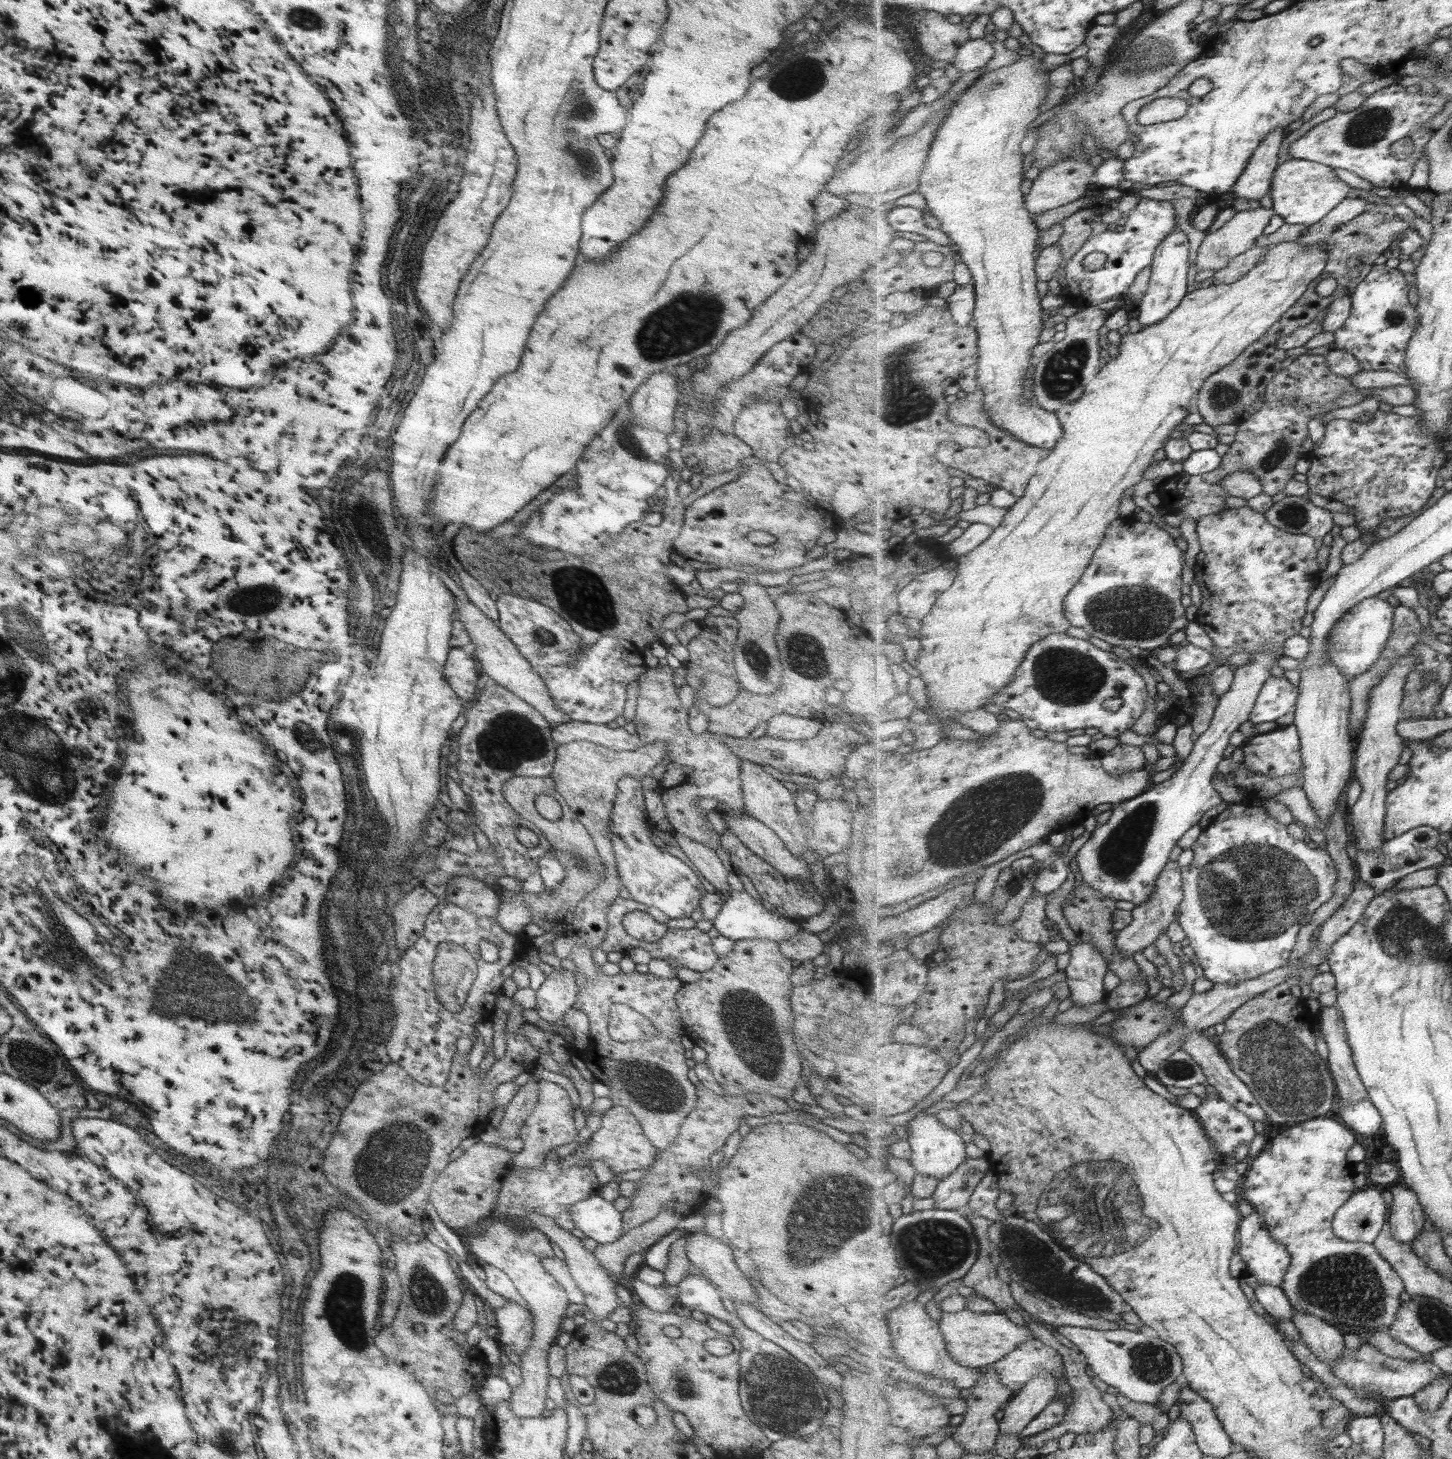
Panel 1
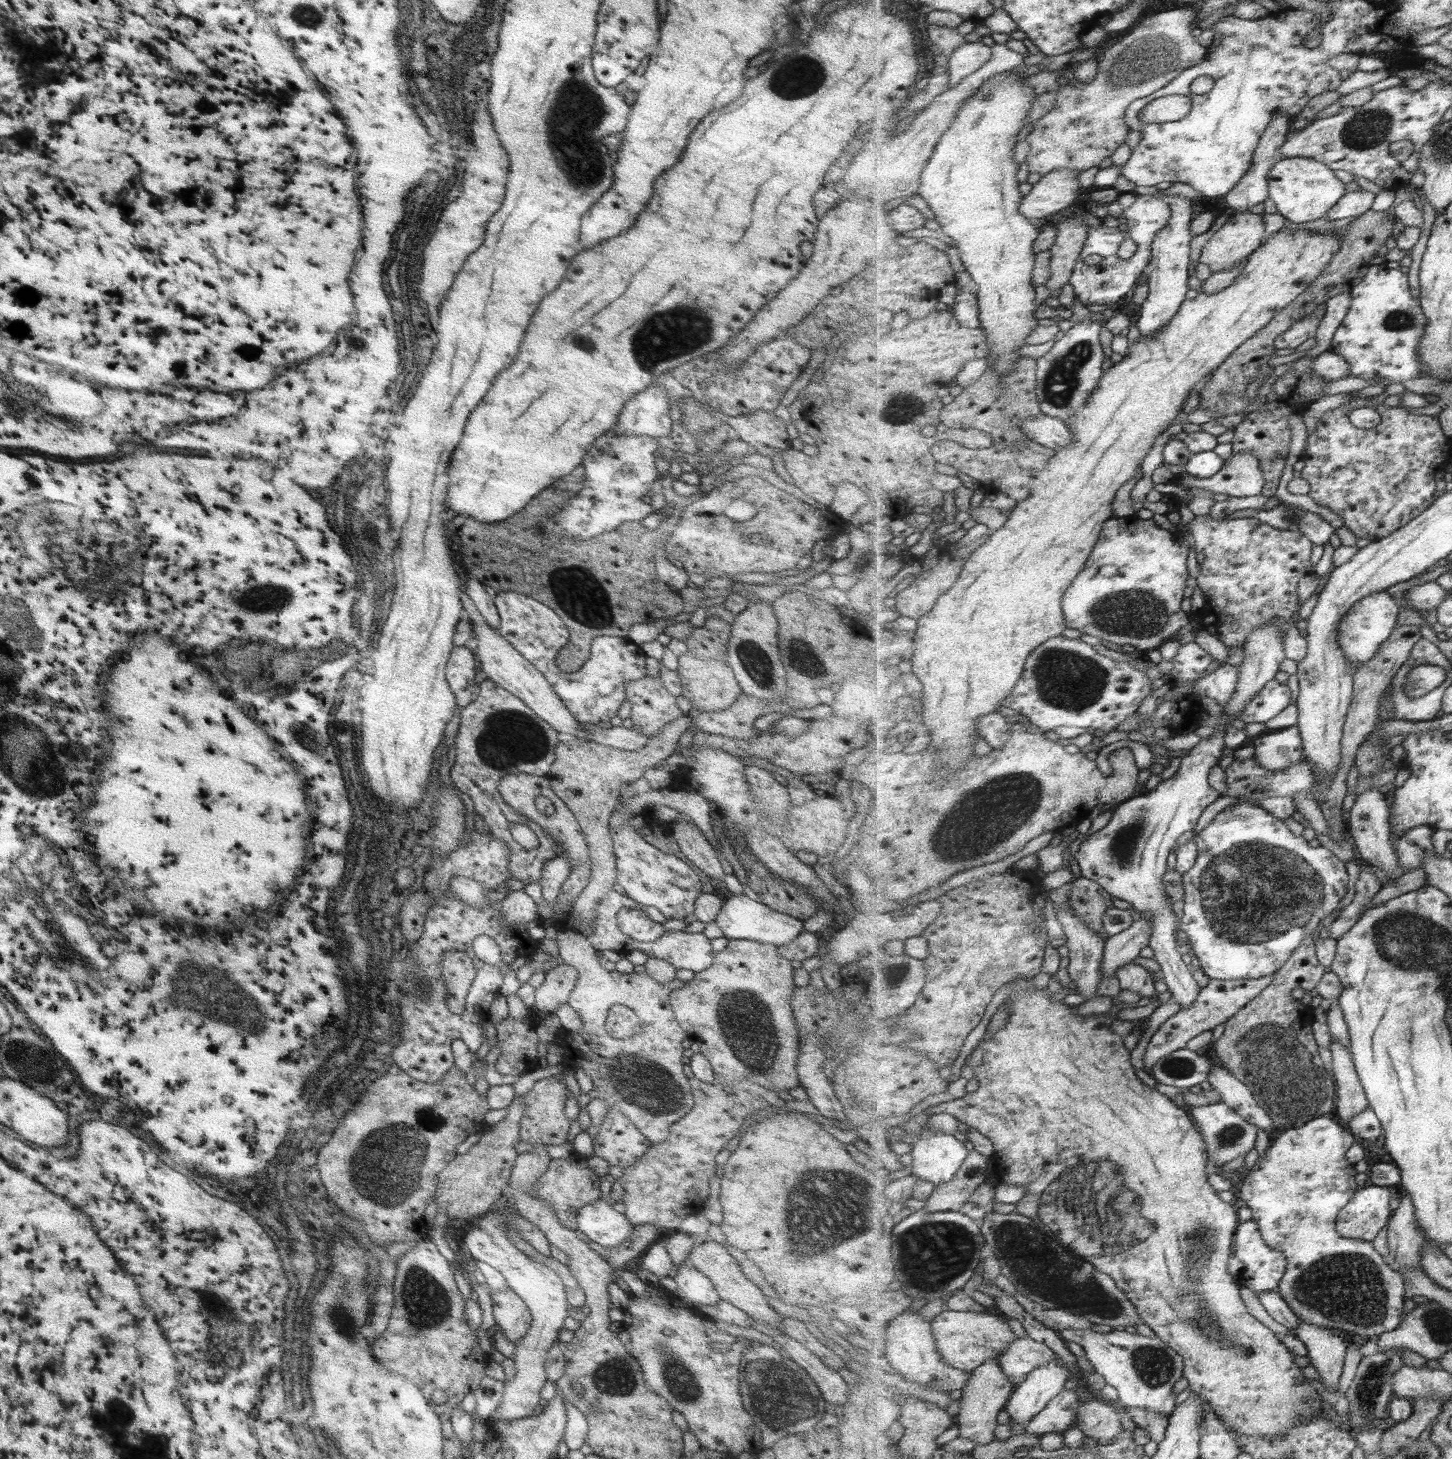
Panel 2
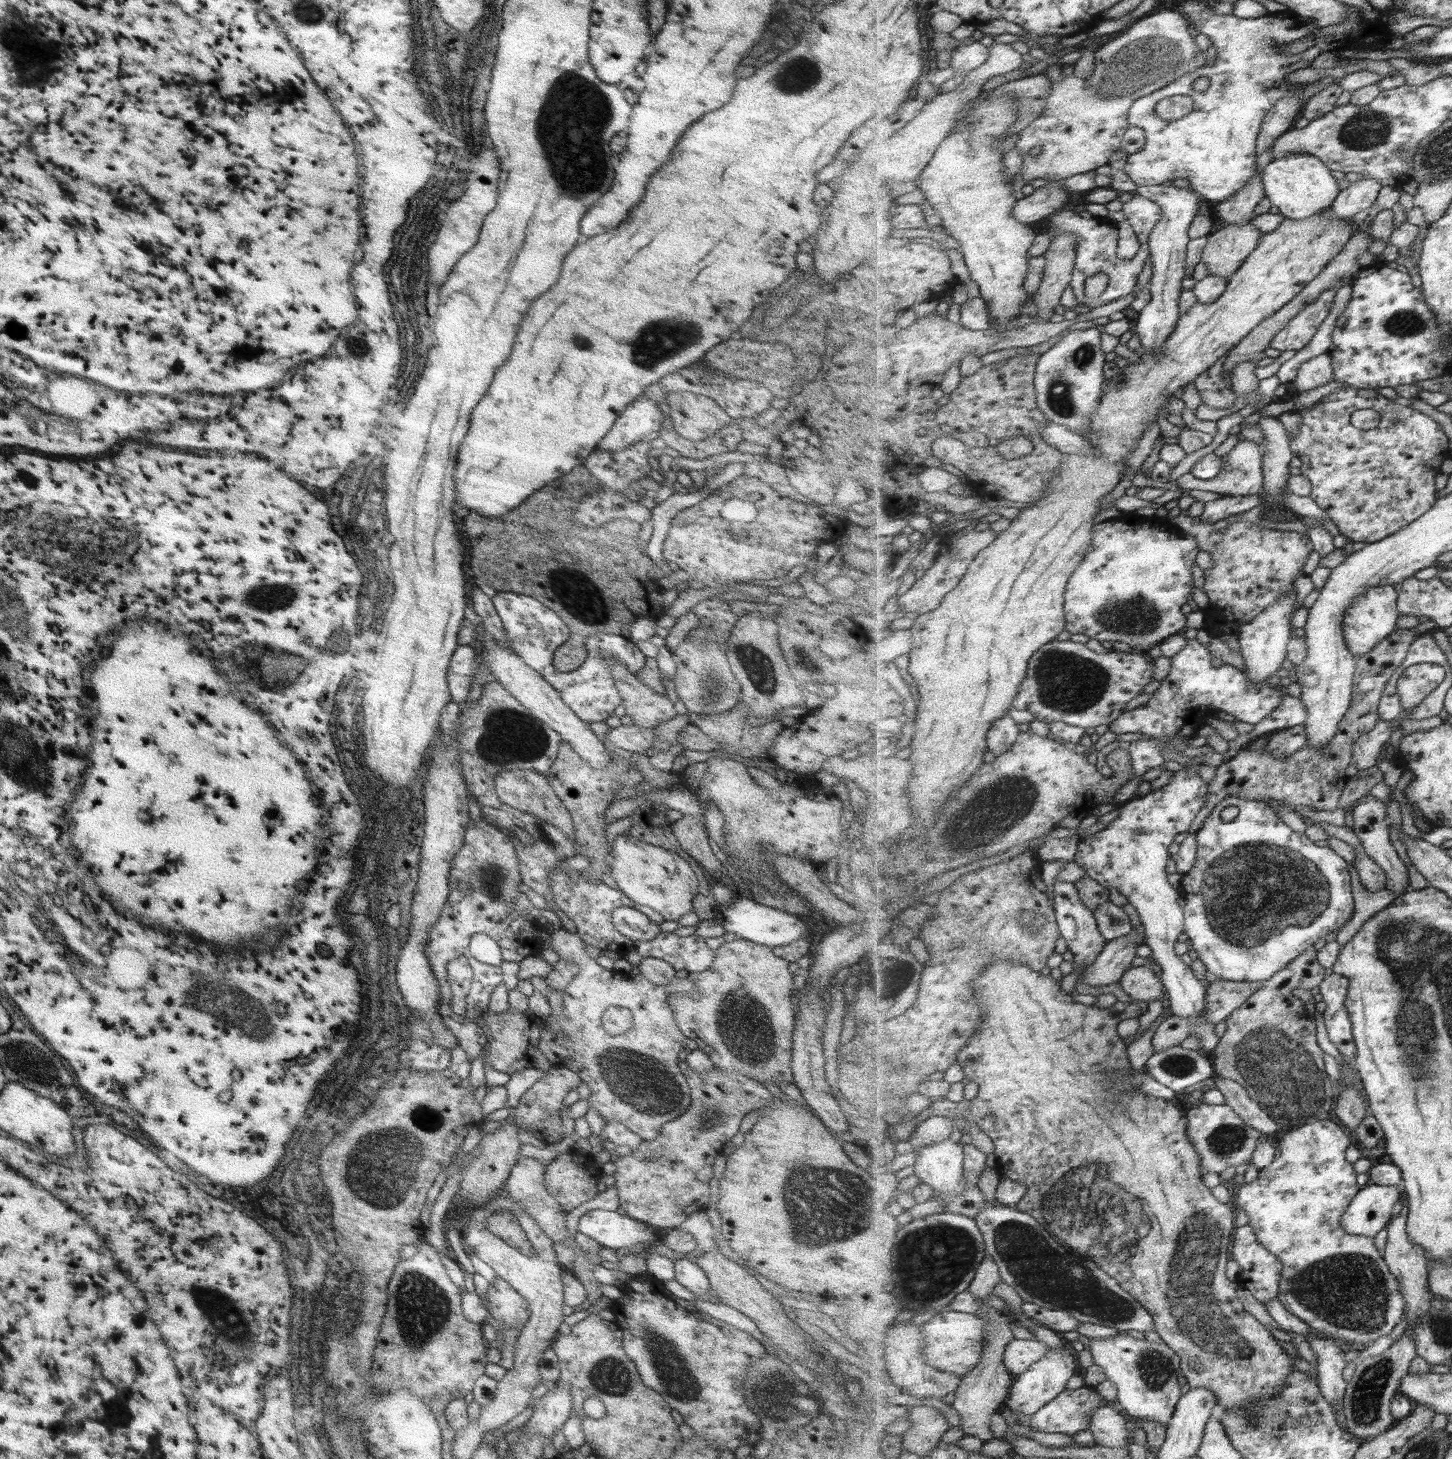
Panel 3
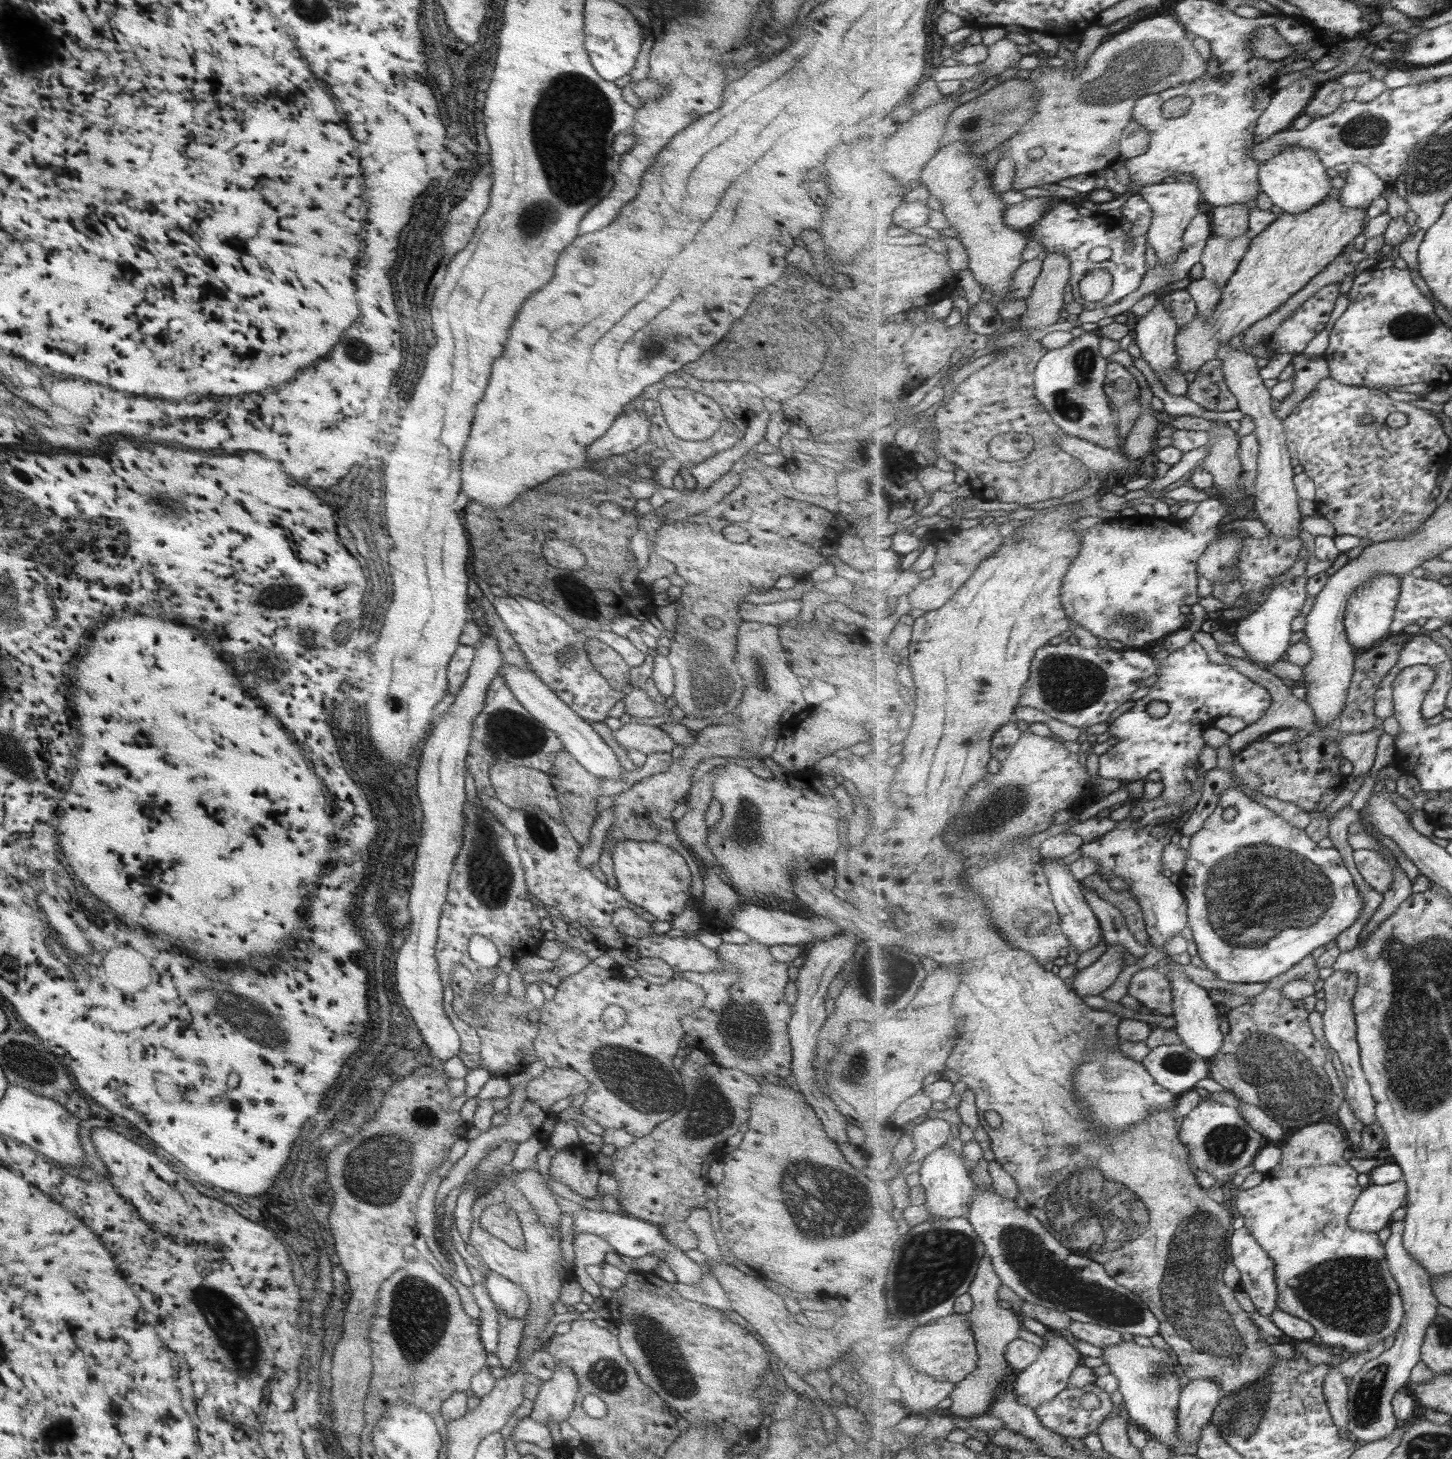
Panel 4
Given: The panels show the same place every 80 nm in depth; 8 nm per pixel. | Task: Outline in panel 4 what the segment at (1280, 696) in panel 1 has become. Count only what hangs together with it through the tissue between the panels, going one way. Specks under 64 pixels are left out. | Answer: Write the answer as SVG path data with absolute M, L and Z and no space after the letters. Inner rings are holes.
M1190 642L1187 646L1172 652L1166 657L1157 670L1157 680L1151 684L1146 696L1134 701L1133 706L1119 715L1108 728L1111 736L1119 738L1119 742L1111 745L1101 755L1098 755L1096 774L1102 778L1115 778L1122 783L1137 780L1145 781L1155 770L1161 773L1164 783L1162 794L1168 803L1180 803L1193 790L1191 782L1185 778L1185 768L1193 767L1201 748L1205 746L1203 732L1221 716L1241 718L1247 725L1257 722L1272 707L1274 698L1267 688L1250 680L1237 668L1227 664L1213 664L1199 642ZM1154 700L1162 700L1169 705L1169 712L1163 718L1155 718L1148 711L1148 704Z

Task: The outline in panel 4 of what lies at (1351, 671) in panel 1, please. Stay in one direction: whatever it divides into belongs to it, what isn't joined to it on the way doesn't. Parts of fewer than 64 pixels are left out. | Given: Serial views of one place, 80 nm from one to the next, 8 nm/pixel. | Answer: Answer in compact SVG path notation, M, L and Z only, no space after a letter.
M1373 575L1368 584L1361 585L1349 597L1344 626L1348 632L1348 639L1358 652L1373 648L1382 639L1392 634L1393 620L1399 604L1403 579L1395 575Z

